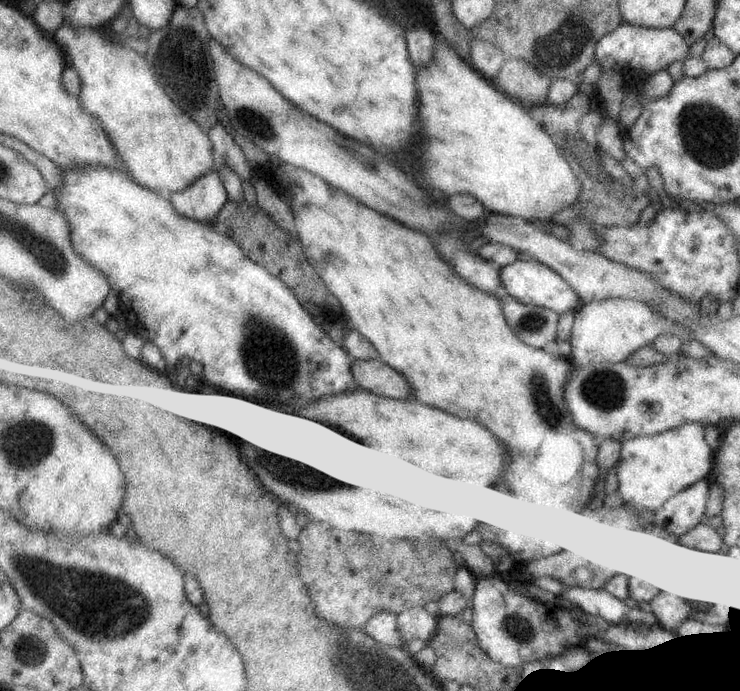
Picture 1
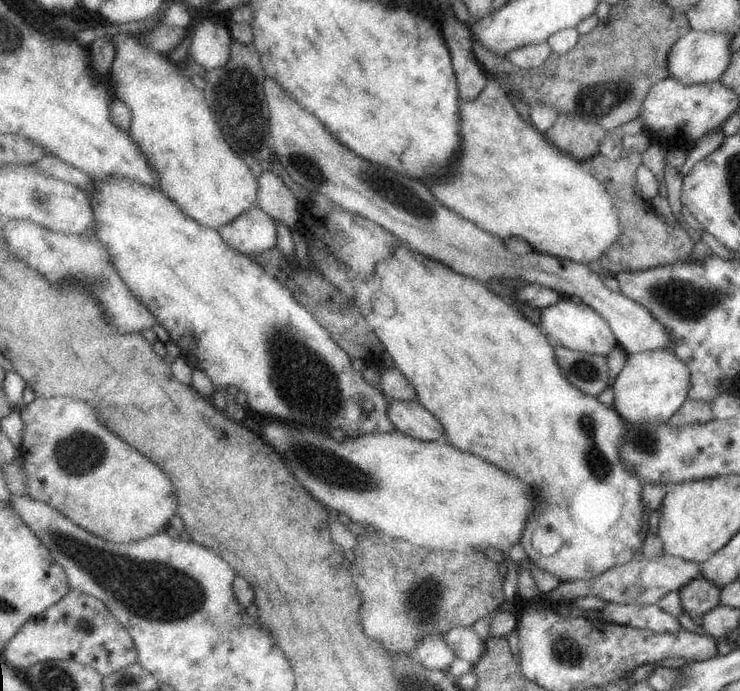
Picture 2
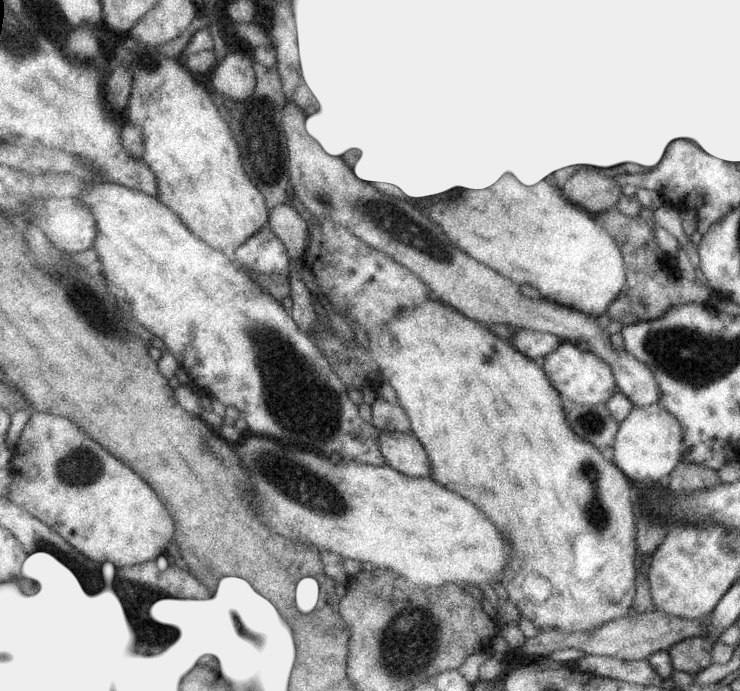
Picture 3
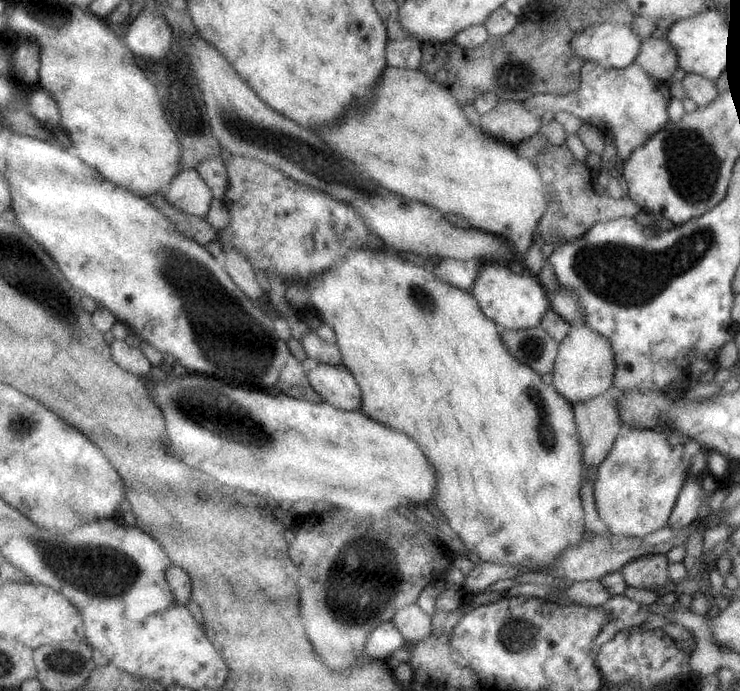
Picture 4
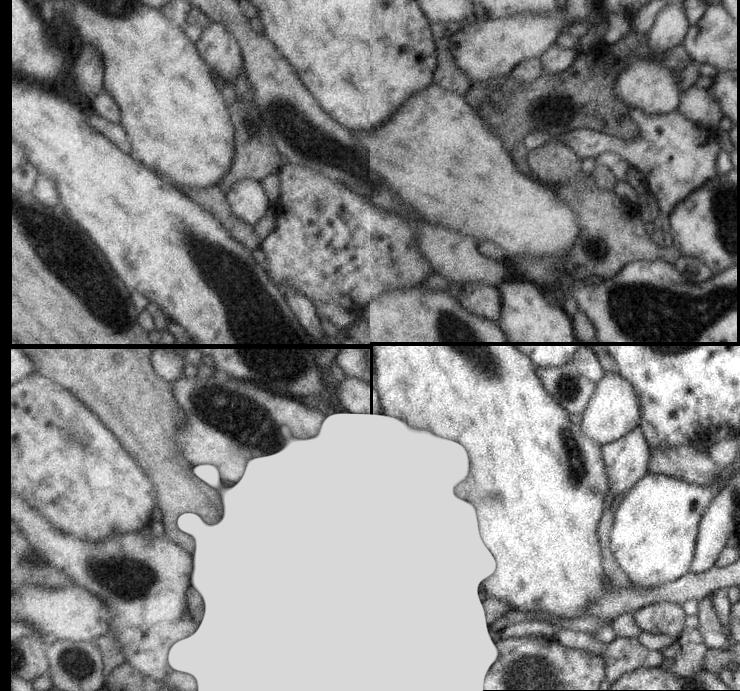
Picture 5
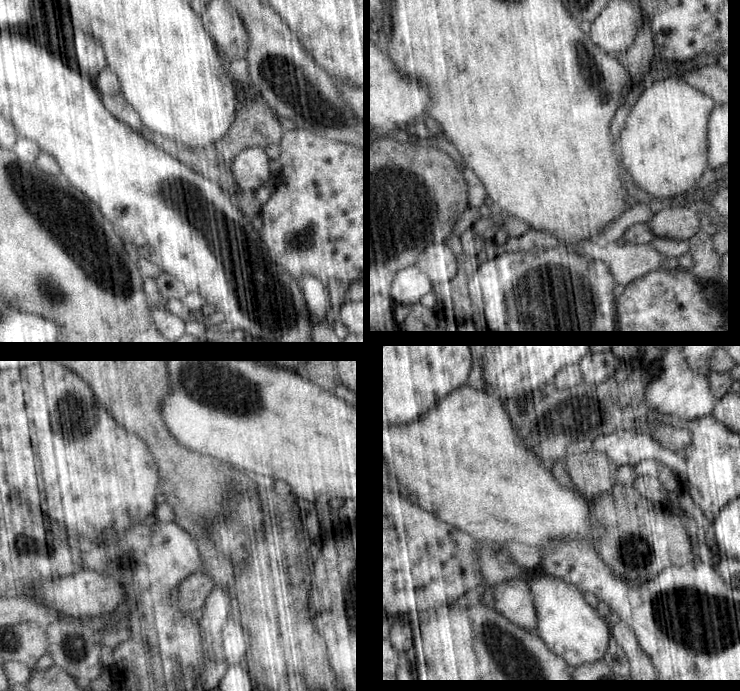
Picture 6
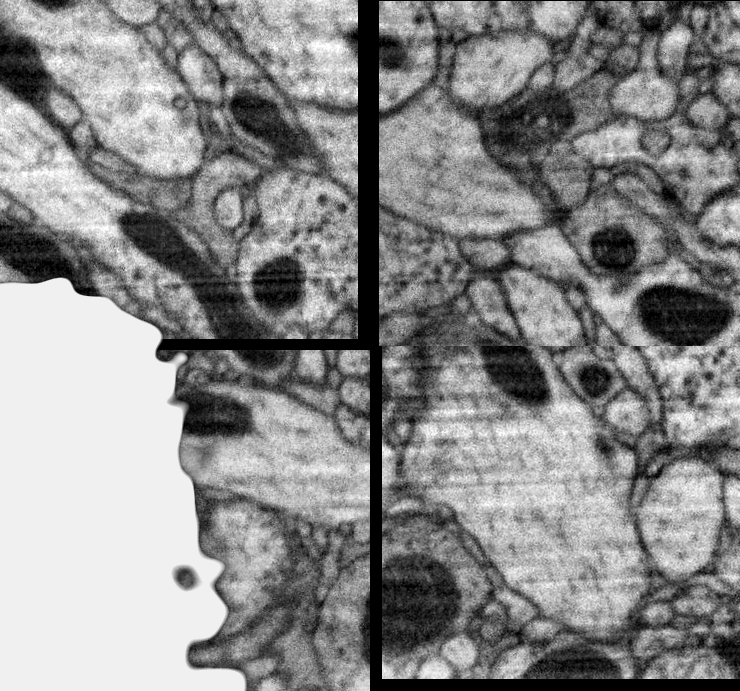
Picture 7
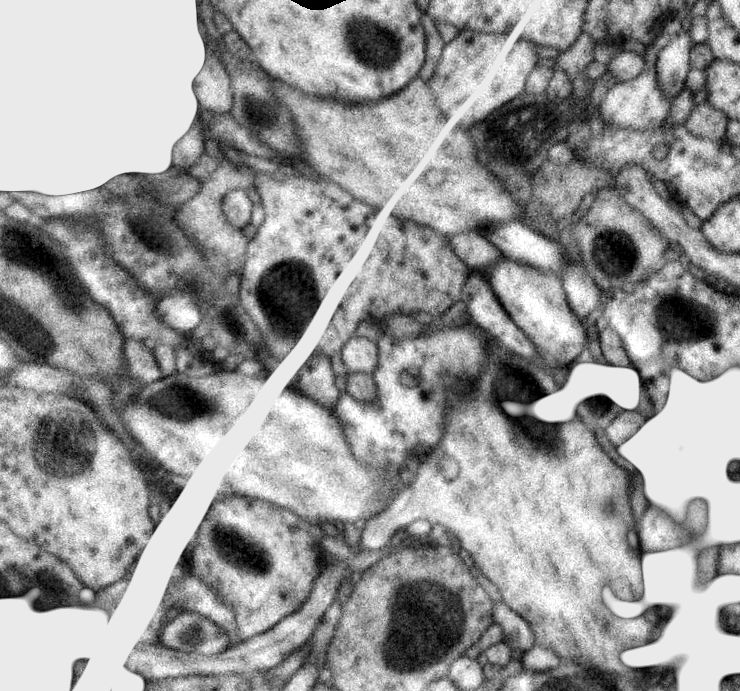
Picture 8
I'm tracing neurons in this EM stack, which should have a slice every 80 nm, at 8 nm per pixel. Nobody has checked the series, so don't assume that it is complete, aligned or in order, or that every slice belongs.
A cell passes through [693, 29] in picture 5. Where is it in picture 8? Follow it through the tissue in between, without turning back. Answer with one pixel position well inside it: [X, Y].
[727, 43]

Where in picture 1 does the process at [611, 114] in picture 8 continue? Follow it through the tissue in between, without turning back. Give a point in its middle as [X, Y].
[657, 0]

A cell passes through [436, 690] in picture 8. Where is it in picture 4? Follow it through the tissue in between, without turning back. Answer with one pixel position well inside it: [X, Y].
[385, 640]

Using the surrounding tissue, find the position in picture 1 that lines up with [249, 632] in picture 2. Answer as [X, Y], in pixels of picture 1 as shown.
[201, 640]

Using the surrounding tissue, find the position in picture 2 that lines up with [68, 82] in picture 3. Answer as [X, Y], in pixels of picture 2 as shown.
[48, 67]

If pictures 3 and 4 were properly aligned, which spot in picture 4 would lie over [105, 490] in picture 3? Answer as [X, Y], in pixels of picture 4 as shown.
[44, 448]

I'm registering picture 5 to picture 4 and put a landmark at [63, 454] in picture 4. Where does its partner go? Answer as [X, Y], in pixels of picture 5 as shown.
[93, 455]

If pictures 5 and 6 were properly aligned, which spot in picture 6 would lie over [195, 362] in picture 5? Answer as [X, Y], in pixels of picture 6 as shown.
[198, 325]

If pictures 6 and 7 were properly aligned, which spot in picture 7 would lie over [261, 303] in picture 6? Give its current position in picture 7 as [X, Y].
[256, 354]

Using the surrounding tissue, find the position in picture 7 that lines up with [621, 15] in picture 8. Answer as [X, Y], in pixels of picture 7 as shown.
[624, 12]

